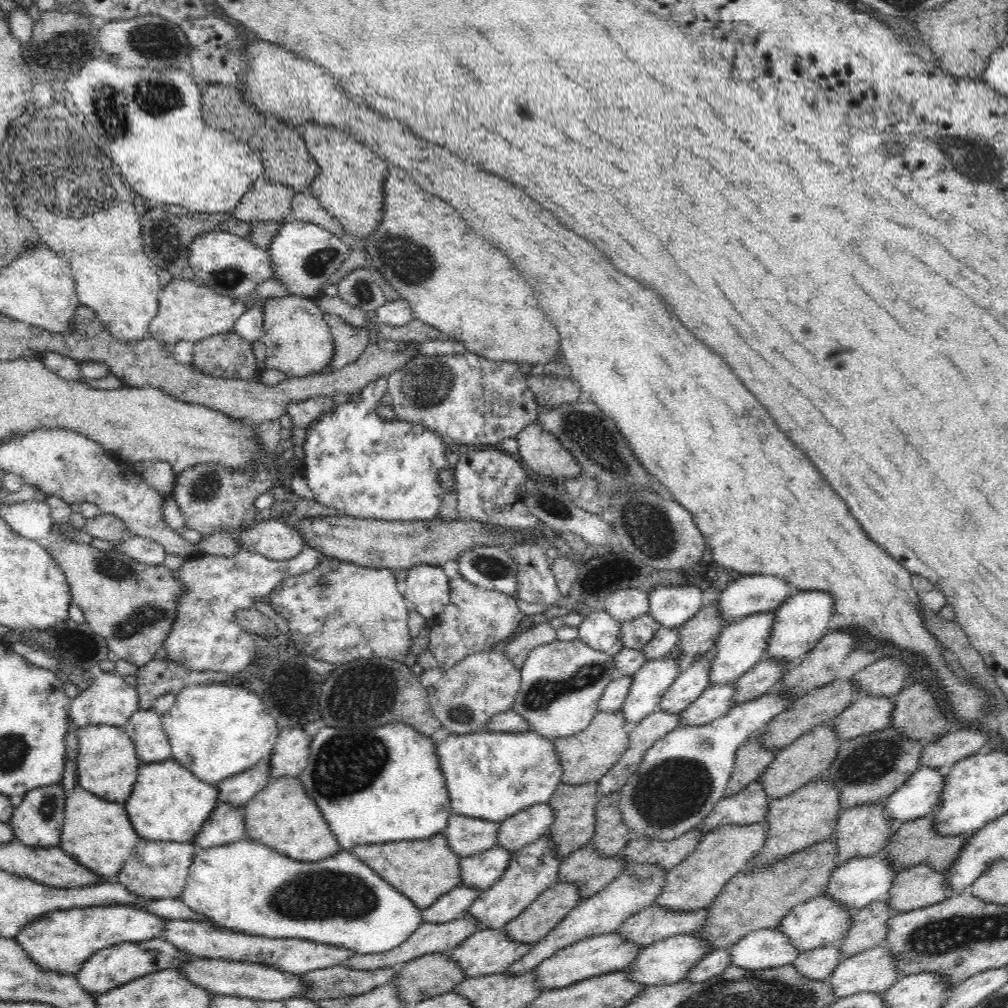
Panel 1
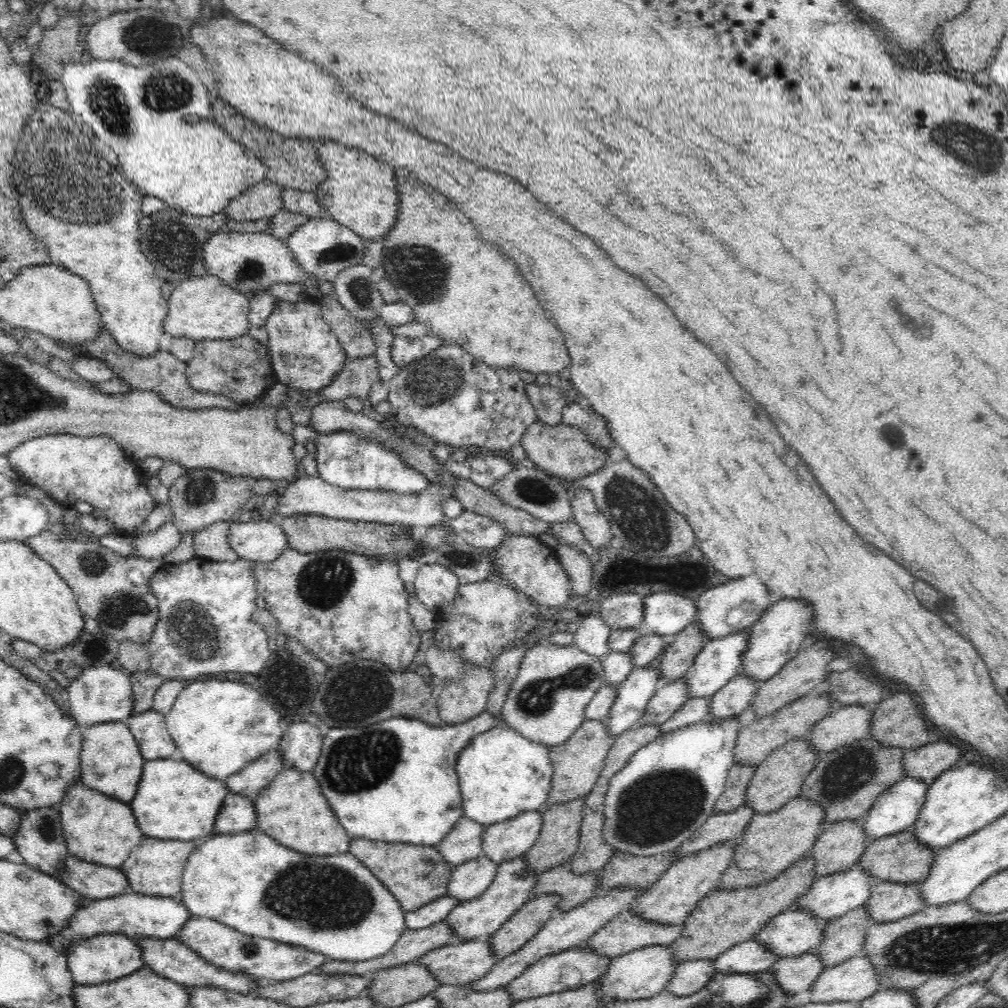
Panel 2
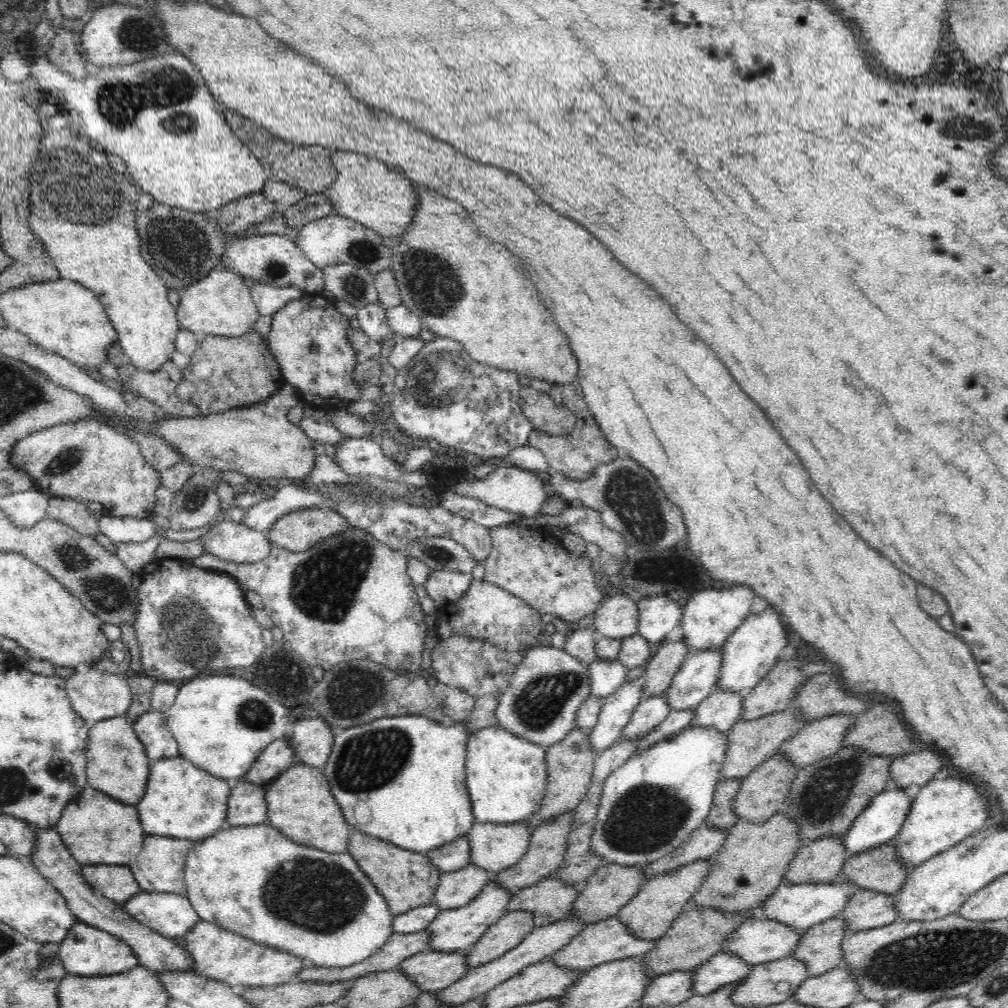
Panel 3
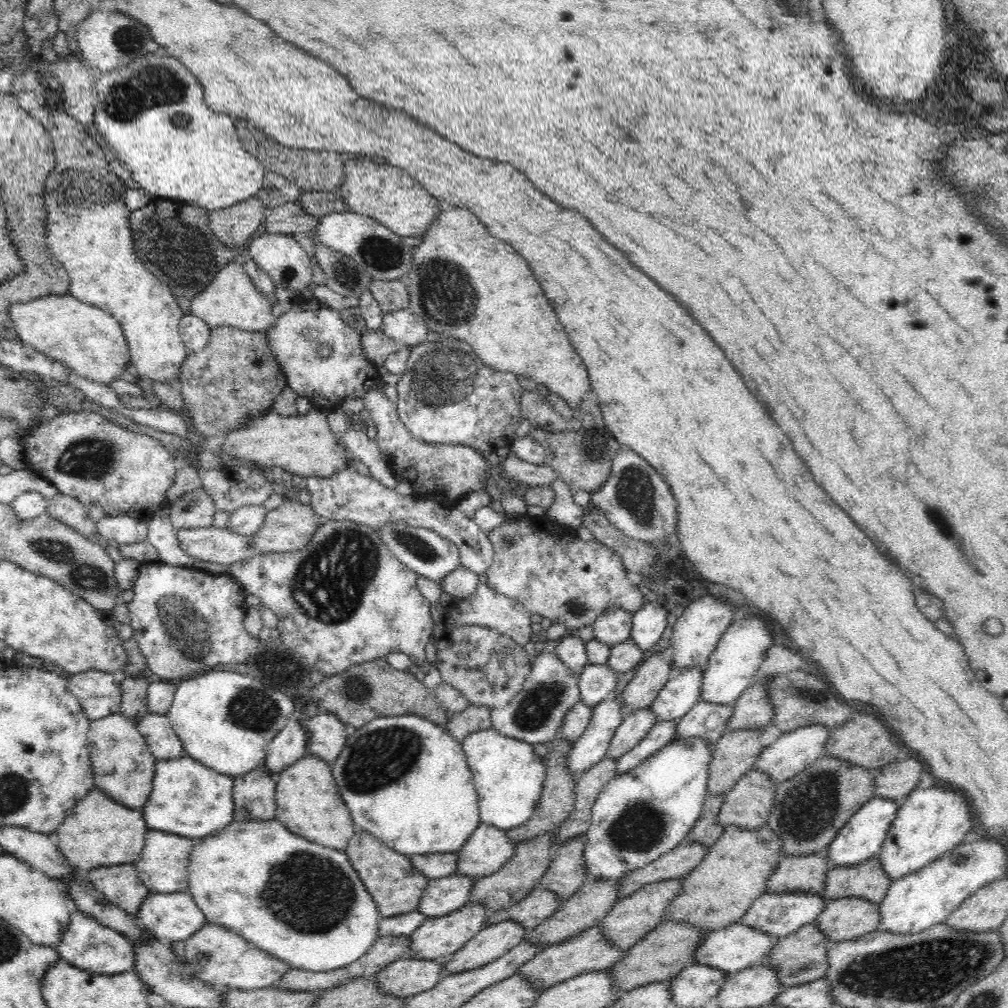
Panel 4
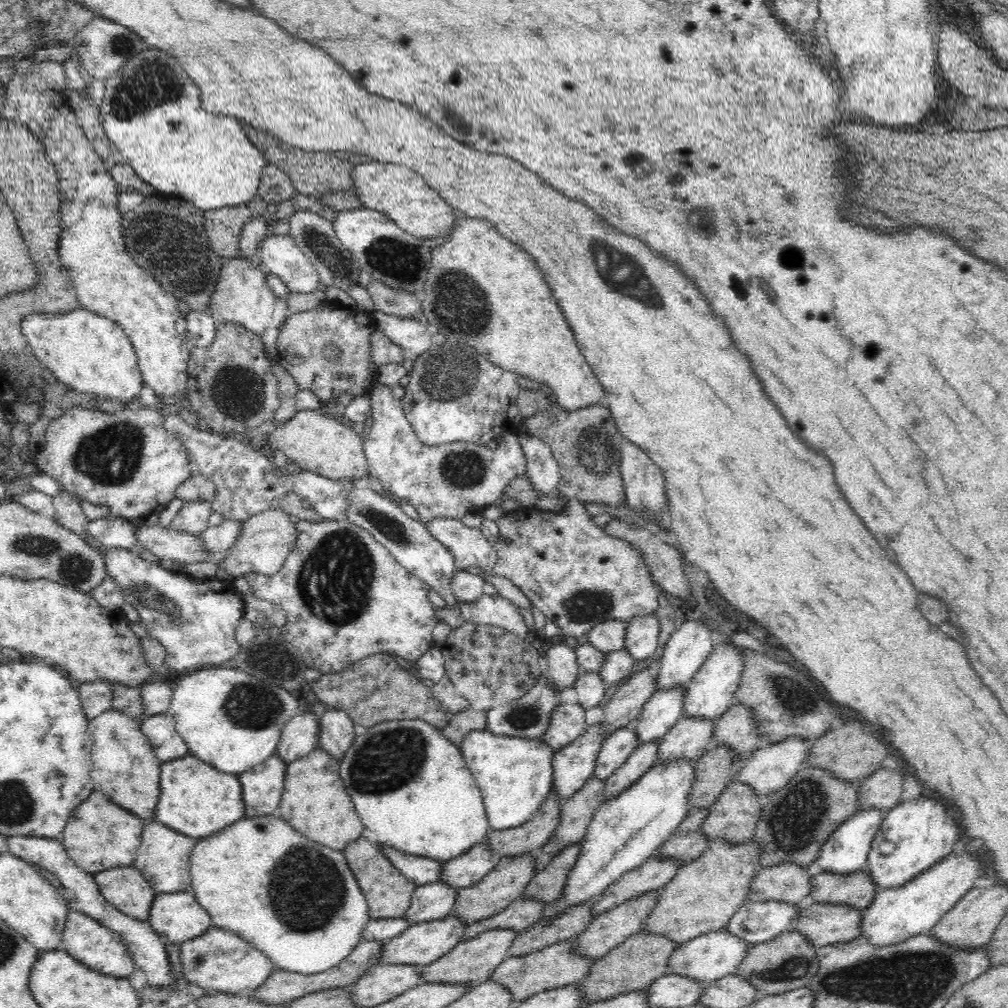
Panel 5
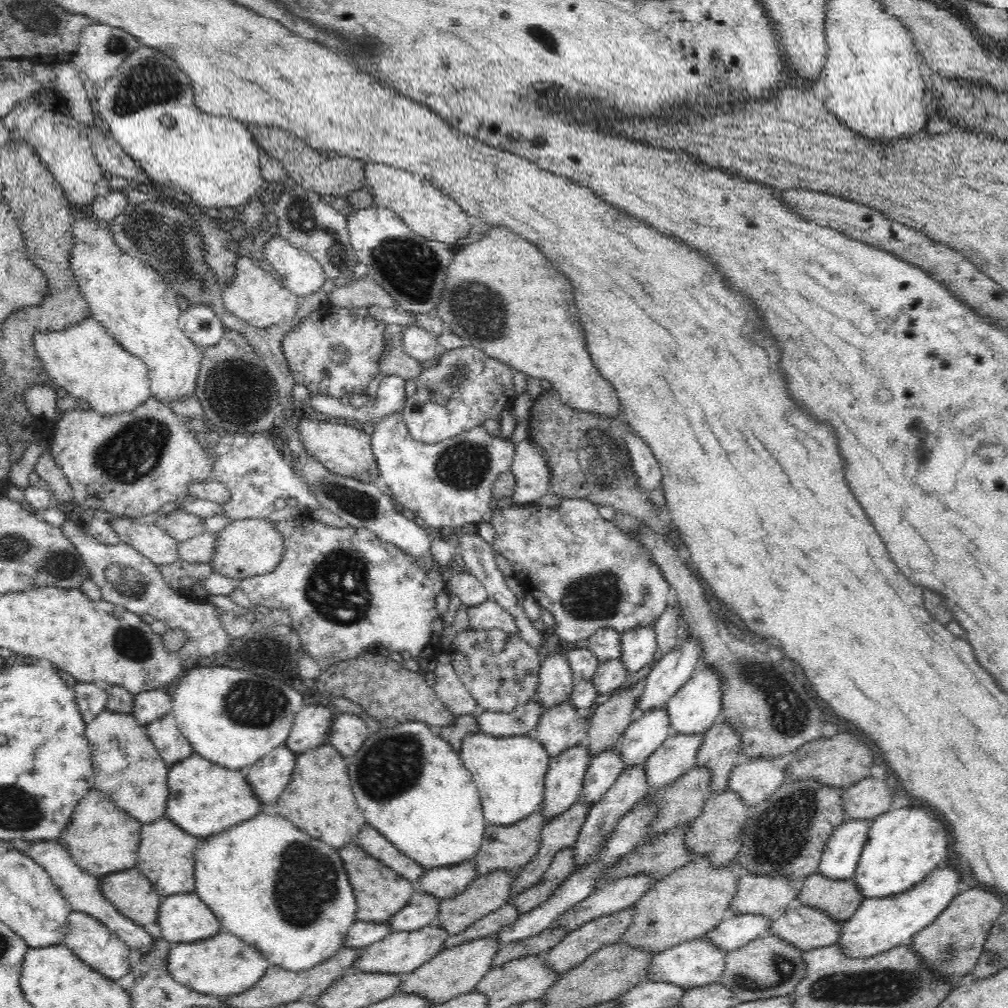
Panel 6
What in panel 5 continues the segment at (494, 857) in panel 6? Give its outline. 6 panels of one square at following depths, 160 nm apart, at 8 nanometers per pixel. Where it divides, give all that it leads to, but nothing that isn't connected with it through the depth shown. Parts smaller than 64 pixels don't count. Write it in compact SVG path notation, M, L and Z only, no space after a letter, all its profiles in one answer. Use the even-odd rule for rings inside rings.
M554 786L542 806L528 822L513 829L490 829L486 843L490 845L496 861L506 857L520 857L530 854L538 857L542 847L555 832L560 822L561 804Z

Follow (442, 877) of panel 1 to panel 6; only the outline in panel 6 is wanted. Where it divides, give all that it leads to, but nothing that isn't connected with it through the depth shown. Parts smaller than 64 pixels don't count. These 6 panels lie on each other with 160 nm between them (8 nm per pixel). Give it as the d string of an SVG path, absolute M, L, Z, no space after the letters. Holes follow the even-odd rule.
M350 844L338 850L350 876L350 884L356 899L356 920L386 923L402 910L416 890L416 885L386 866L382 861L371 858L358 844Z

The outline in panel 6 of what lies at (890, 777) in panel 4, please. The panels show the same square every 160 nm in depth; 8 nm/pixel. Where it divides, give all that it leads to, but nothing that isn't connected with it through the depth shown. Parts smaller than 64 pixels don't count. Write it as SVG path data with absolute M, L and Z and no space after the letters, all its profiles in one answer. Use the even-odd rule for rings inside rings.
M863 778L844 789L842 802L845 818L871 822L890 810L894 796L894 788L888 786L886 779Z

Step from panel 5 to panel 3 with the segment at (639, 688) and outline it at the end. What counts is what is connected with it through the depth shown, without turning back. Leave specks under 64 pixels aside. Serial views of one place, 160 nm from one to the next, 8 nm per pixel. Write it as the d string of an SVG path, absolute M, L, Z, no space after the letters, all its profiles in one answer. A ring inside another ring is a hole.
M684 639L665 642L647 662L648 666L641 680L642 699L666 692L675 674L690 653Z

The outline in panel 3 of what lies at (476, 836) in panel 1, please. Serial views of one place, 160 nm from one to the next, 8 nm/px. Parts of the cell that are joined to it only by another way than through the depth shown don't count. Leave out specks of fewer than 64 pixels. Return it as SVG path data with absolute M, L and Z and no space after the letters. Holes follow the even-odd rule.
M467 834L437 849L430 850L427 856L442 873L449 873L468 866L471 859L471 848Z

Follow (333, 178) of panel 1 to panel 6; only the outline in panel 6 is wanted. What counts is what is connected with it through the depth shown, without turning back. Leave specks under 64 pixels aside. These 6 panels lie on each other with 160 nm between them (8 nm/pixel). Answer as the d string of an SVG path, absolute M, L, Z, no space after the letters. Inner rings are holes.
M382 163L365 164L363 173L374 204L392 209L418 236L446 244L456 244L470 233L472 226L467 222L465 210L453 198L442 194L426 178Z

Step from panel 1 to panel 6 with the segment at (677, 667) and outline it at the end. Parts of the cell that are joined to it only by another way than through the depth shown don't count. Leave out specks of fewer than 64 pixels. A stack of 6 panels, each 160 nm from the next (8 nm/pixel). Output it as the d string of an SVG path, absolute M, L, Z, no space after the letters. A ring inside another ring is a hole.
M582 745L568 747L564 752L551 757L541 805L546 820L561 815L581 799L590 761L590 751Z

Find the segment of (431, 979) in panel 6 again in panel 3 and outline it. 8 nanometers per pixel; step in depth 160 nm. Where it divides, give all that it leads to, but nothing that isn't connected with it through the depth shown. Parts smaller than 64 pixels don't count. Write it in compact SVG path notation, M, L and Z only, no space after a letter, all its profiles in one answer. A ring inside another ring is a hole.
M532 911L506 912L498 922L489 926L482 938L479 938L478 942L468 950L466 963L469 968L474 968L492 962L518 946L534 929Z

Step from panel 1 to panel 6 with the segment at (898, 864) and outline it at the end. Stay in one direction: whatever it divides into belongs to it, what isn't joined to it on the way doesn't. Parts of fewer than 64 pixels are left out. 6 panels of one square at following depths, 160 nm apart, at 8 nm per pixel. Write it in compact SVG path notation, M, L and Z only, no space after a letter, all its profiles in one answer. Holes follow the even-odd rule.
M820 873L811 874L804 879L796 898L800 903L816 907L842 922L852 918L865 899L854 878L834 880Z

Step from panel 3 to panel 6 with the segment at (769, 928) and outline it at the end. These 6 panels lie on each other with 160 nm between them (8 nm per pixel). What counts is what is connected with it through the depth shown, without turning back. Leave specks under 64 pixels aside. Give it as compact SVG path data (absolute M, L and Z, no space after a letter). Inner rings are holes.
M698 937L655 954L646 970L646 978L652 982L674 983L685 990L701 987L719 981L724 972L724 958L726 953L718 949L710 939Z

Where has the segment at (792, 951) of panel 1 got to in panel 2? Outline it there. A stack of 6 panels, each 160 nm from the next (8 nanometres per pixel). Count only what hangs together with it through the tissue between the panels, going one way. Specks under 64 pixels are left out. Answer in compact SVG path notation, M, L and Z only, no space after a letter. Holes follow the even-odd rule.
M750 939L730 947L714 959L716 972L747 975L769 970L781 958L760 941Z

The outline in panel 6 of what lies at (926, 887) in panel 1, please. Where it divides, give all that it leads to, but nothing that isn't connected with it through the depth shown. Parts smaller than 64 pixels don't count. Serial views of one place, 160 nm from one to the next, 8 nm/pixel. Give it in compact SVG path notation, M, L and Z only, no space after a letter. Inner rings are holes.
M796 898L781 917L771 920L767 934L780 937L804 953L838 943L842 926L842 921L816 907L806 906Z

